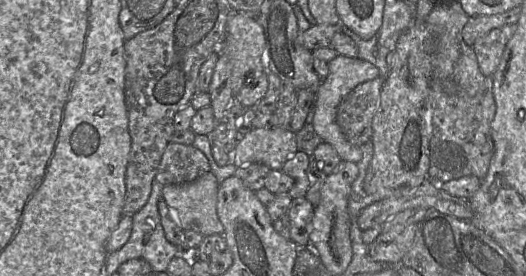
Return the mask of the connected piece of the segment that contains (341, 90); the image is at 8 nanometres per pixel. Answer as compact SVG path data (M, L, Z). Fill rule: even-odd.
M338 54L329 62L329 73L326 78L322 79L315 91L314 116L311 123L321 139L334 147L341 160L357 163L362 158L362 150L361 147L351 144L341 131L336 122L337 107L341 99L357 85L375 79L378 76L379 69L372 63L358 57L347 57Z

